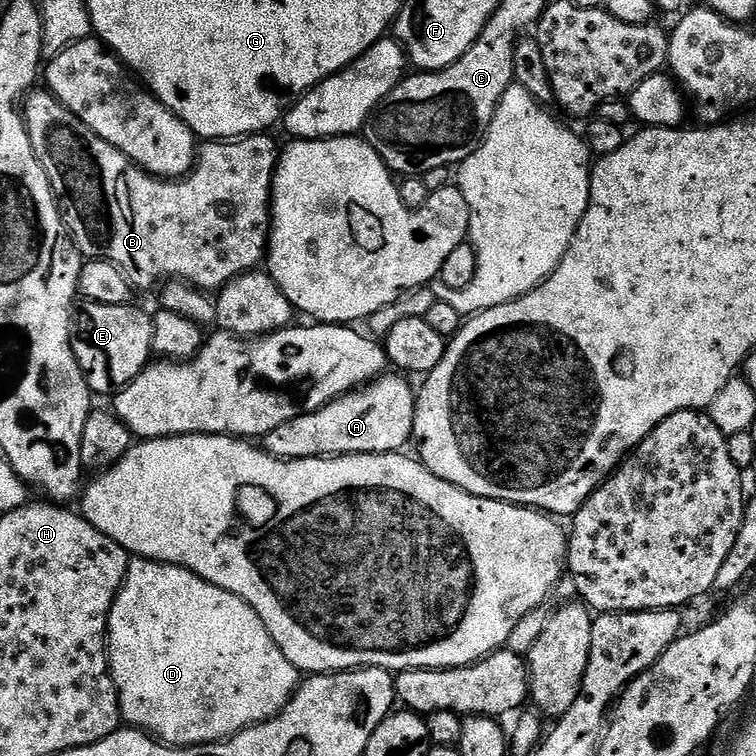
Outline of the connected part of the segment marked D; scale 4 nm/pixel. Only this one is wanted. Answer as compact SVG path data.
M139 558L133 559L129 563L124 584L120 587L114 606L110 610L108 668L112 671L116 689L120 692L120 715L123 723L139 731L147 732L169 746L214 744L227 740L229 736L237 736L244 728L253 728L254 725L271 720L273 716L284 711L298 687L297 668L288 661L286 654L282 654L282 650L278 650L278 646L274 642L274 638L270 638L270 630L266 630L262 618L258 618L256 611L246 602L242 602L242 598L198 578L185 568L179 568L173 564L160 564L157 560Z

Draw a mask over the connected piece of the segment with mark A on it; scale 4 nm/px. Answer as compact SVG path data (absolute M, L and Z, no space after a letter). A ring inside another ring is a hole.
M385 374L363 388L347 392L338 397L317 412L305 412L303 416L294 418L290 422L282 422L278 430L270 430L270 434L263 437L263 447L271 456L279 460L305 460L315 456L350 456L358 452L400 452L407 440L413 439L414 414L416 413L417 393L407 384L405 377L400 374Z

